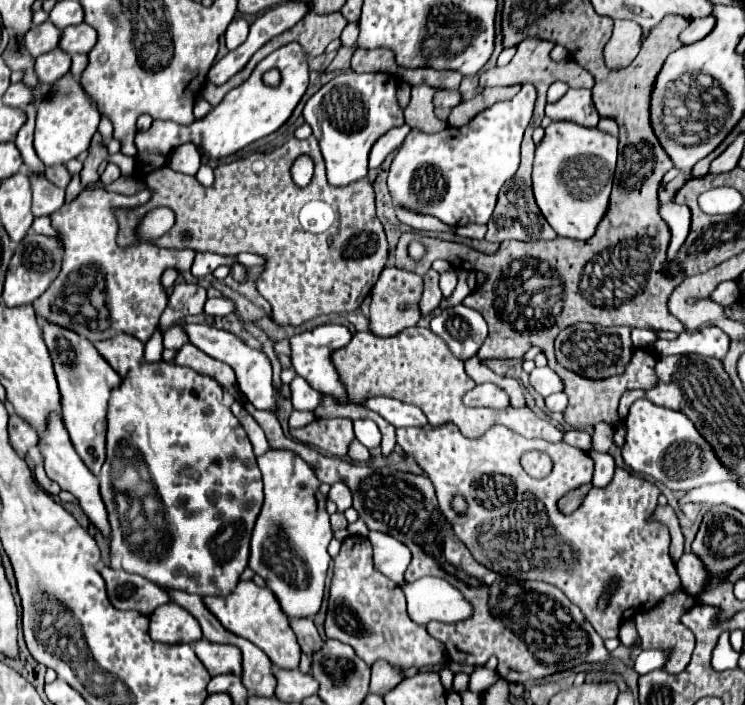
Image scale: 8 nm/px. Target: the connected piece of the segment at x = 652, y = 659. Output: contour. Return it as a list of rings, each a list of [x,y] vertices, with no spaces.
[[[645,650],[645,652],[641,652],[639,658],[635,660],[633,670],[635,670],[639,676],[643,676],[643,674],[651,672],[653,668],[663,668],[665,660],[667,660],[667,652],[663,652],[663,650],[651,650],[651,652],[647,652],[647,650]]]

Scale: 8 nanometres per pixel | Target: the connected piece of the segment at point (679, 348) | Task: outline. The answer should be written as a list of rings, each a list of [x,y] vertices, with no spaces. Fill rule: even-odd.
[[[723,330],[683,332],[677,340],[657,340],[657,354],[701,354],[709,358],[723,358],[729,350],[729,336]]]

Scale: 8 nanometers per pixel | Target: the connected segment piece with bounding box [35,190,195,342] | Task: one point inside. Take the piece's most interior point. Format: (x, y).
(135, 298)

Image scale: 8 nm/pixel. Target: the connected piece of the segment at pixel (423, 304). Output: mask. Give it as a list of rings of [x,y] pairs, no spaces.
[[[429,270],[423,280],[425,280],[425,290],[423,290],[423,298],[419,302],[419,308],[421,308],[421,314],[427,316],[427,314],[431,314],[439,306],[439,300],[441,300],[439,274],[435,270]]]

